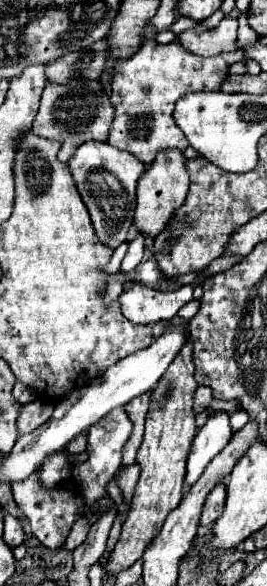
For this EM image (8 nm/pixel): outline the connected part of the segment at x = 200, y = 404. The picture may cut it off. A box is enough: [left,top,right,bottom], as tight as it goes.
[195,387,211,413]

